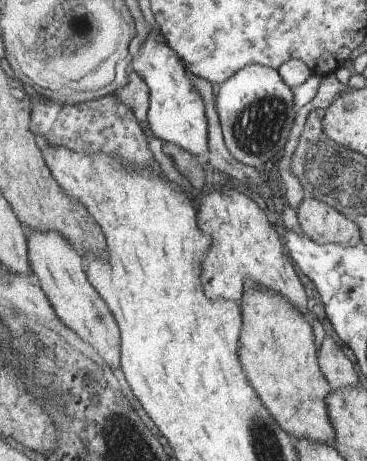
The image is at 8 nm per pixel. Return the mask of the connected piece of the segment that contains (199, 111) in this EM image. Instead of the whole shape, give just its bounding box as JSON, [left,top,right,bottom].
[132,29,209,161]

